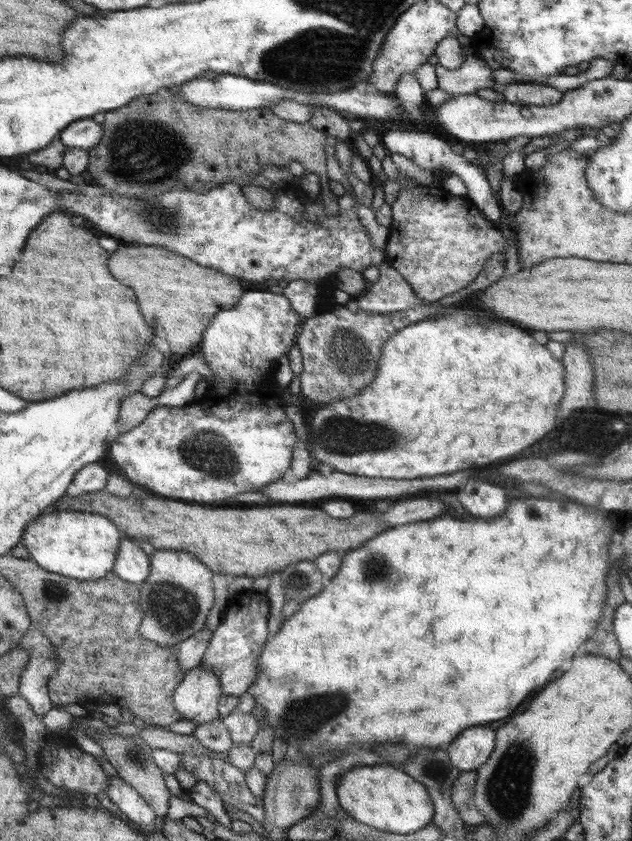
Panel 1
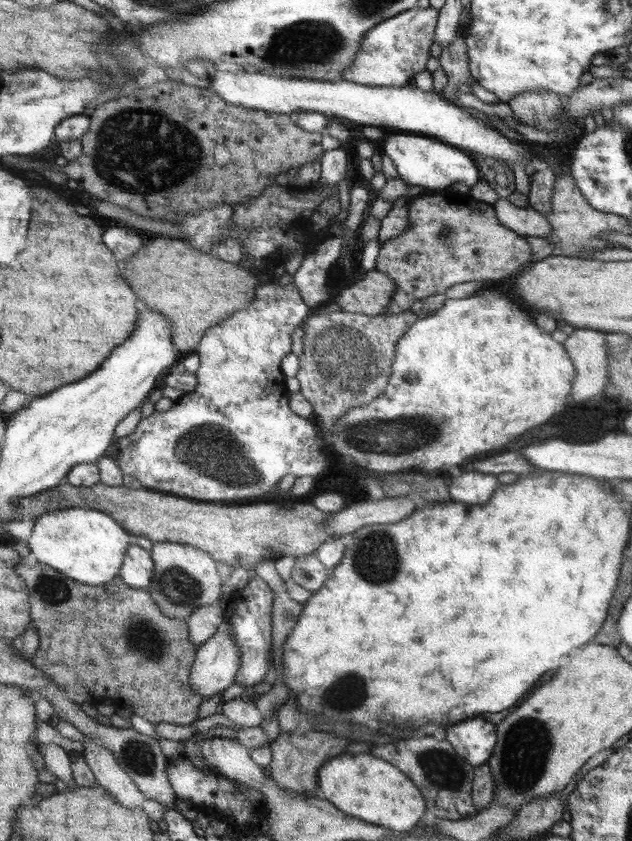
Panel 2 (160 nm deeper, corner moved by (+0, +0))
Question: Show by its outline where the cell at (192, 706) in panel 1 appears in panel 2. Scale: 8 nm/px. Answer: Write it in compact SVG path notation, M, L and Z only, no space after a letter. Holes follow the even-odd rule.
M224 593L222 600L219 602L223 608L225 621L218 631L213 634L206 642L203 642L197 648L196 661L191 669L191 678L188 688L193 693L200 695L203 700L208 699L213 694L220 694L237 682L240 666L242 665L241 648L237 645L235 638L230 630L231 614L235 610L231 605L236 605L235 595L233 593Z

